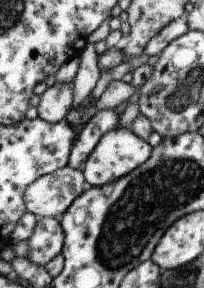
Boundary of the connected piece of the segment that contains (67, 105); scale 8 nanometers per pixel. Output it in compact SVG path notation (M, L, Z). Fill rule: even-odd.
M49 82L48 88L40 95L37 116L46 122L56 124L68 114L73 102L73 82Z

